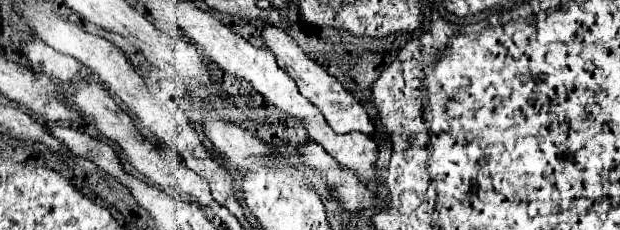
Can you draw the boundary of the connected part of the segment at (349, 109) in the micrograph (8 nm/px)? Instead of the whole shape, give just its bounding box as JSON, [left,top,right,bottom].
[261,25,375,135]

